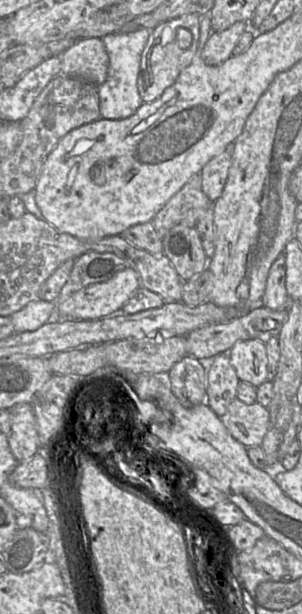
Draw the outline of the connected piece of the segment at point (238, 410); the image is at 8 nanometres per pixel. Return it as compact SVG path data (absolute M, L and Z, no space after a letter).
M237 398L220 418L231 436L247 448L261 445L271 423L268 408L258 402L245 404Z

